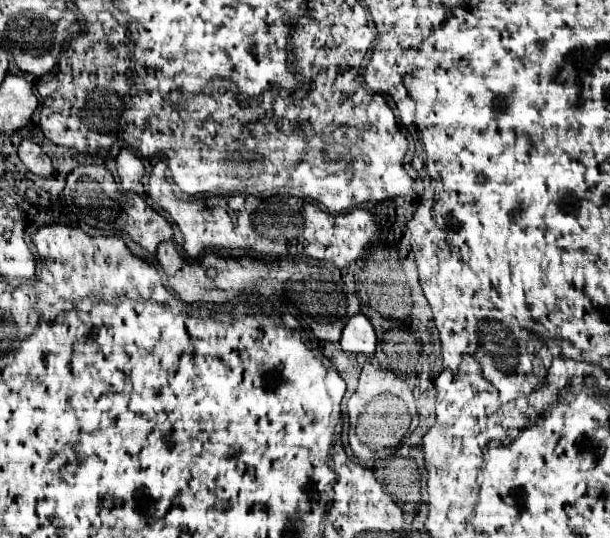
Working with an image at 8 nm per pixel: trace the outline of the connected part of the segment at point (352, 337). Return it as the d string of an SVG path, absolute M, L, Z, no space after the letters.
M356 314L348 320L346 328L342 330L342 340L340 346L344 352L352 354L374 354L376 352L376 332L370 324L370 320L364 314Z

